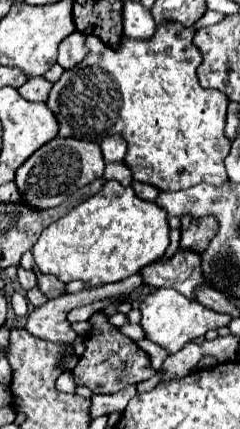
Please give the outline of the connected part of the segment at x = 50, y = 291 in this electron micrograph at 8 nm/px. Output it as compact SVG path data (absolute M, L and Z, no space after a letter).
M37 267L33 269L35 271L35 275L37 275L37 287L51 299L51 297L59 297L59 295L63 295L63 283L59 283L55 277L51 277L51 275L45 275L45 273L41 273Z

